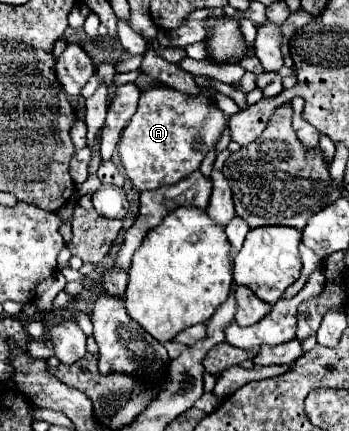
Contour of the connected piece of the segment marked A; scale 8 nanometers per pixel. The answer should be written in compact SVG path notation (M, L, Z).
M150 88L140 94L138 110L118 142L122 166L140 192L172 186L196 172L226 126L226 116L208 100L208 94L186 96L174 88Z

